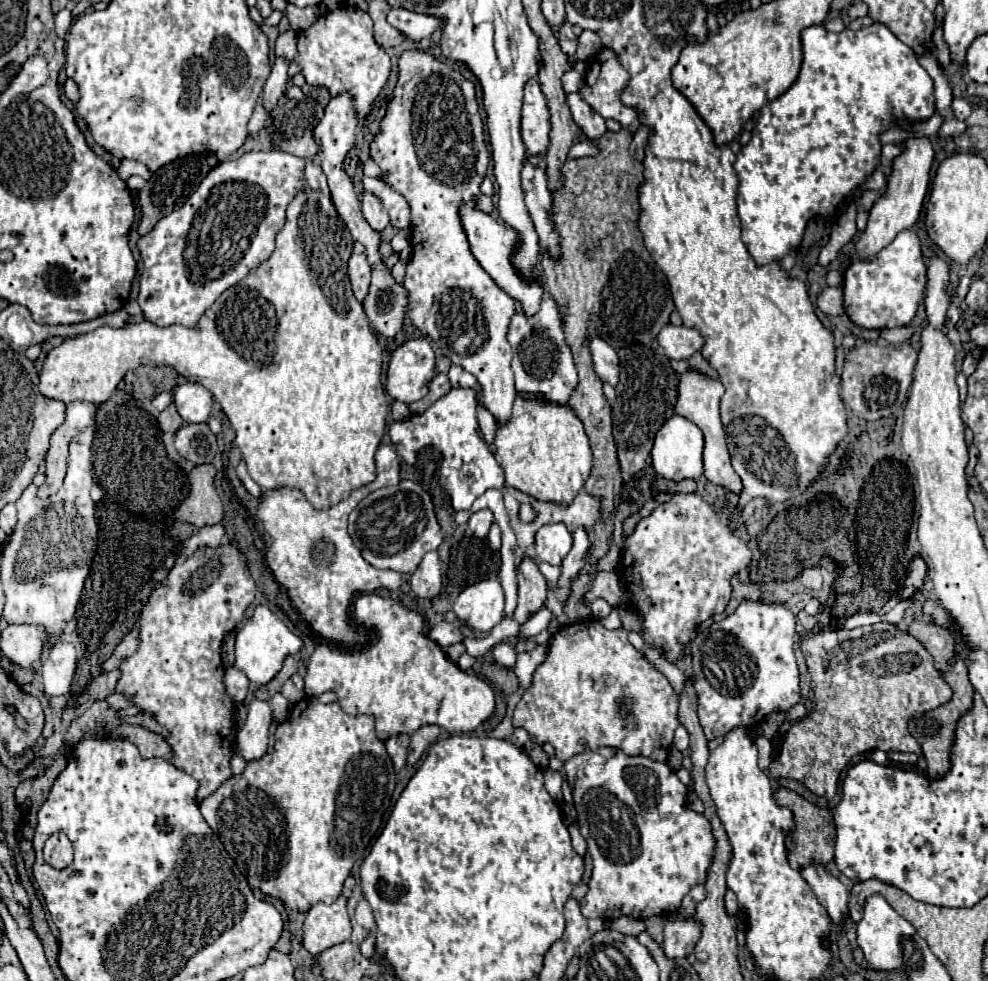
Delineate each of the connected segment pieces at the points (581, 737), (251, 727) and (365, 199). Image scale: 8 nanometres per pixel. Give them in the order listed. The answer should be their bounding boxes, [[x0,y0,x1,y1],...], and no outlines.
[[513,618,679,762],[237,700,271,760],[361,190,389,232]]

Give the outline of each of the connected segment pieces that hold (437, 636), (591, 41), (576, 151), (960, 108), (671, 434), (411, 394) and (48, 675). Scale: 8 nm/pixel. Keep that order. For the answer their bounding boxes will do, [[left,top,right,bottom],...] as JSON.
[[429,622,463,650],[577,30,601,60],[569,139,598,160],[951,96,971,120],[651,416,703,482],[387,340,435,404],[41,640,77,696]]

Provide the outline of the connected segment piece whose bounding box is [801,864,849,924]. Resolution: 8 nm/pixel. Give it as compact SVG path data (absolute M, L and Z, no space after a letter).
M811 864L809 868L801 870L801 874L811 884L819 904L829 912L833 924L845 924L845 920L849 918L847 888L837 878L833 878L821 864Z

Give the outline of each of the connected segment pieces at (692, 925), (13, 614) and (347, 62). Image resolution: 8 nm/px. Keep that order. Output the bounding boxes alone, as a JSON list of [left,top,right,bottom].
[[663,918,697,958],[1,442,97,636],[295,6,391,122]]

